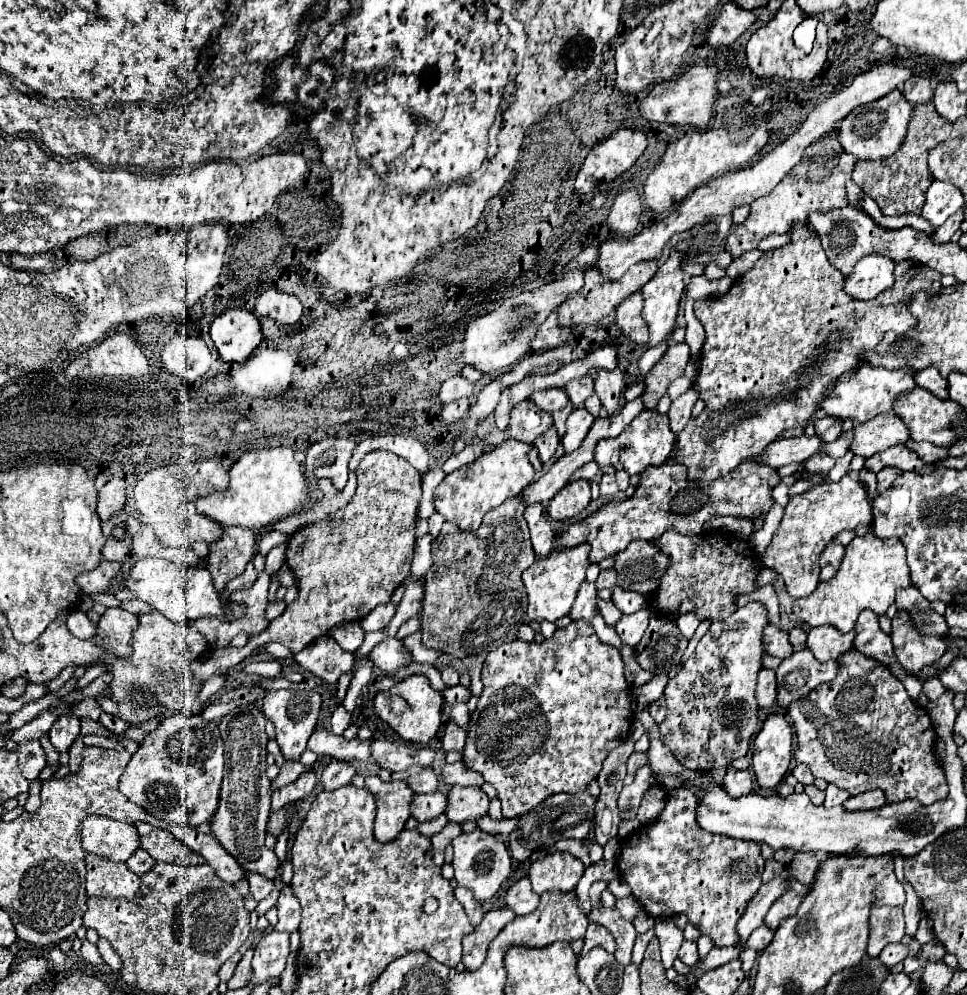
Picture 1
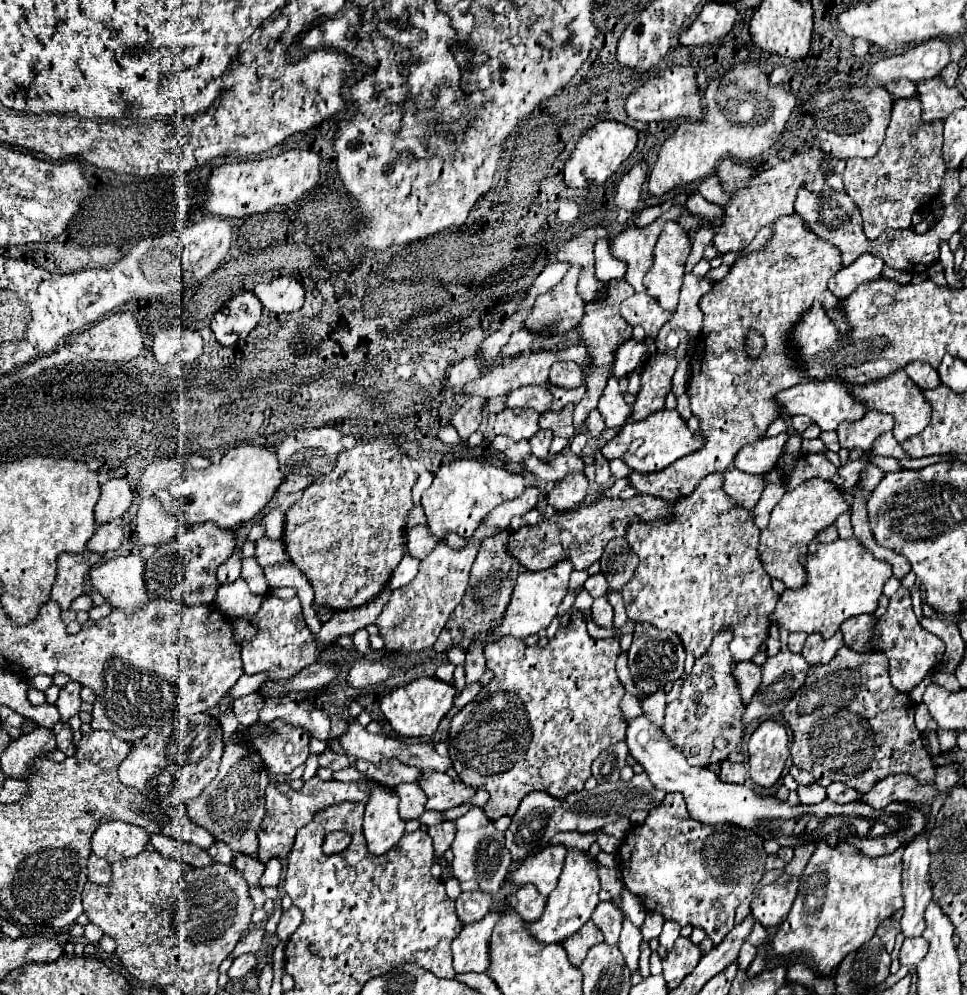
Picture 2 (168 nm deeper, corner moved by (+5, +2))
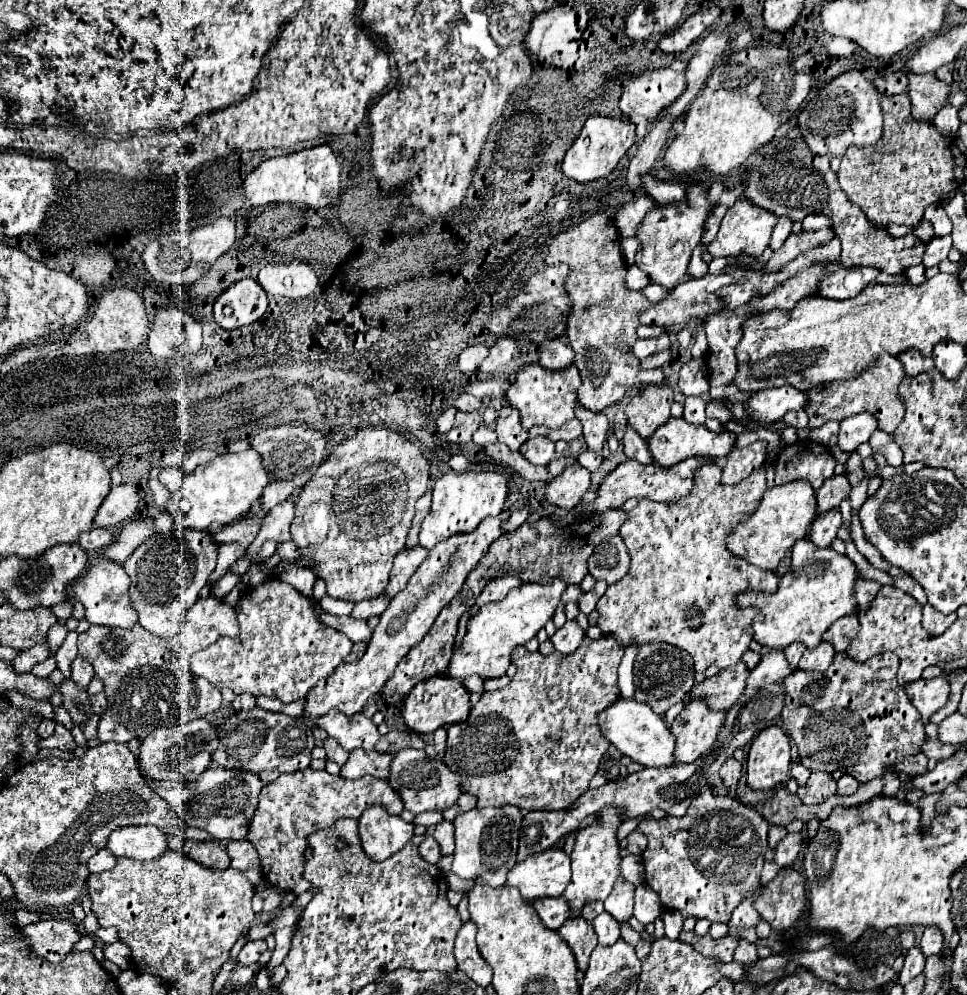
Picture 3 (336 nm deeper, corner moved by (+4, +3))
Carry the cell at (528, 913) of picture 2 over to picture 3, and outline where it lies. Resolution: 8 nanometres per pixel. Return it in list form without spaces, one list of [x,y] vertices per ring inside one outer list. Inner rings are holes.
[[[538,898],[532,902],[534,910],[538,912],[540,920],[552,928],[558,930],[568,918],[570,918],[570,906],[566,906],[566,898]]]

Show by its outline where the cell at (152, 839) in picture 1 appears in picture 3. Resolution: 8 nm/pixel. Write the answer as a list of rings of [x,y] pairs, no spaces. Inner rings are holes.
[[[186,840],[184,842],[184,854],[196,862],[200,862],[206,868],[218,868],[224,870],[230,866],[230,858],[226,852],[226,846],[218,840]]]

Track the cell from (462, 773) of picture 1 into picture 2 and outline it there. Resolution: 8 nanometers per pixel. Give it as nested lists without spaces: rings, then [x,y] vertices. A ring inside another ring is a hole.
[[[429,741],[411,743],[399,757],[401,757],[401,759],[399,759],[401,763],[407,763],[407,765],[417,767],[417,769],[421,769],[421,771],[433,769],[433,771],[447,773],[447,769],[453,767],[451,759],[437,755],[437,751],[433,749],[433,743],[429,743]]]

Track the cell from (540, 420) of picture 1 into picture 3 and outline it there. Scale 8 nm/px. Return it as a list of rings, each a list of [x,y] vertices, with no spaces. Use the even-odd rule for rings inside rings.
[[[504,406],[500,410],[500,416],[496,420],[496,436],[498,436],[498,442],[504,442],[510,450],[520,450],[520,446],[528,438],[528,430],[522,428],[518,410],[510,406]]]

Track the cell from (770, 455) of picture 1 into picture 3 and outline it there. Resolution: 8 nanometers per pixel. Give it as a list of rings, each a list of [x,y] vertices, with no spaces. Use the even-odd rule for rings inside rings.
[[[754,442],[746,448],[734,448],[722,468],[720,484],[736,484],[750,476],[766,458],[766,442]]]

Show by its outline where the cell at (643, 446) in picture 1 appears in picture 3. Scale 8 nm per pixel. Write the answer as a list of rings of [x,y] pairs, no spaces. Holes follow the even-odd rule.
[[[670,418],[658,432],[648,440],[648,450],[660,466],[674,466],[686,458],[726,458],[736,444],[732,432],[712,432],[706,426],[688,424],[684,418]]]

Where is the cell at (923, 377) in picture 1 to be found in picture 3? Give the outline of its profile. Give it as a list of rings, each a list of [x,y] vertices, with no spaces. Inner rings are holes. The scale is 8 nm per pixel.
[[[906,350],[906,352],[898,354],[898,360],[902,362],[908,376],[922,374],[924,370],[934,370],[934,360],[922,358],[922,354],[918,354],[918,350]]]

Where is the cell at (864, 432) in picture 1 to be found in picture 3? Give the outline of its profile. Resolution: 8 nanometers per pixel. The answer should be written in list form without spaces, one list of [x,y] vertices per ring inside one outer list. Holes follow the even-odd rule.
[[[862,412],[844,418],[840,422],[840,436],[838,436],[838,448],[844,452],[854,452],[860,444],[868,442],[870,434],[876,430],[876,420],[872,414]]]

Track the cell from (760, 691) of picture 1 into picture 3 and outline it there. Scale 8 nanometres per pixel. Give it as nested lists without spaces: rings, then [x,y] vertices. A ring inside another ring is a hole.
[[[736,662],[734,666],[720,670],[710,678],[698,678],[688,696],[688,702],[702,698],[712,710],[728,710],[740,698],[748,674],[750,670],[746,668],[746,664]]]

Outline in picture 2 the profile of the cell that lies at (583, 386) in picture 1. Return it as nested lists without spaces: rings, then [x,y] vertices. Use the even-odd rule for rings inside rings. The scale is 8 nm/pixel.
[[[565,361],[565,363],[555,363],[551,367],[551,375],[549,375],[549,383],[555,387],[579,387],[581,383],[585,383],[585,375],[583,369],[575,363],[575,361]]]

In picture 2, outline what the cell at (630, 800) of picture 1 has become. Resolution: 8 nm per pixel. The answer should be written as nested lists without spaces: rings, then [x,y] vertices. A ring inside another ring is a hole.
[[[621,817],[617,821],[607,823],[601,830],[609,835],[613,835],[613,837],[617,837],[617,839],[623,839],[631,831],[631,823],[629,823],[627,817]]]

